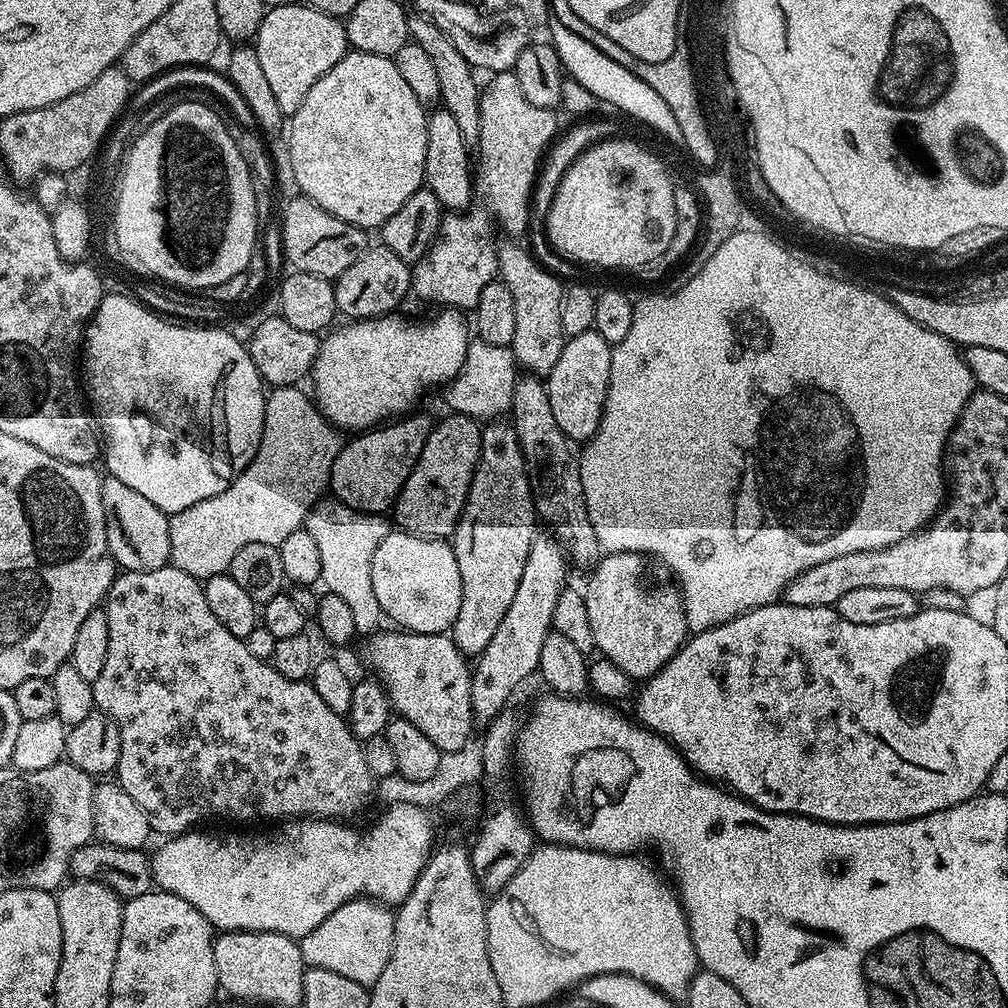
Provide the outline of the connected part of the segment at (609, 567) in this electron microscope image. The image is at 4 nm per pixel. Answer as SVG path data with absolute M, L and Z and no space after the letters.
M609 552L601 555L587 576L588 585L583 585L582 591L586 614L590 618L590 630L596 643L595 651L631 676L633 681L647 681L649 676L674 658L690 635L684 613L684 598L680 595L680 585L676 583L675 576L664 561L646 556L643 552Z

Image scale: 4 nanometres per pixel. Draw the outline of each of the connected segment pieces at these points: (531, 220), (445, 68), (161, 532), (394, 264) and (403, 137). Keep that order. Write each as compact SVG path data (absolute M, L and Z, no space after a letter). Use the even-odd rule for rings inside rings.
M584 118L573 128L568 128L559 133L556 139L552 141L539 169L536 183L532 190L532 203L528 210L528 226L526 236L532 239L530 243L530 251L545 268L555 269L556 260L558 261L558 253L551 244L548 243L548 215L550 214L550 206L554 202L554 194L558 194L558 186L562 182L562 178L566 174L566 170L570 170L570 166L574 166L577 158L584 153L590 146L600 144L603 140L613 139L617 135L616 124L612 120L600 120L604 118Z
M419 14L413 15L409 19L408 35L411 43L422 46L422 50L426 50L426 54L430 54L430 58L434 58L434 66L438 70L438 86L442 86L440 103L456 119L458 130L465 142L469 146L475 146L480 137L482 88L479 83L476 85L476 80L472 77L474 75L472 65L466 62L466 58L462 58L462 54L458 54L454 42L450 42L450 38L446 38L446 34L442 34L442 30L438 30L438 26L434 26L431 20Z
M105 475L102 480L102 506L106 514L106 538L110 554L117 565L126 572L145 572L169 567L170 526L169 513L158 510L150 498L138 494L126 482Z
M369 246L365 248L364 253L358 258L358 262L352 263L347 270L342 270L342 274L336 277L334 281L336 311L341 317L344 316L344 318L352 322L357 320L373 320L379 316L387 316L399 309L396 307L403 302L404 295L409 295L411 287L412 270L405 260L398 258L398 254L394 254L394 250L389 248Z
M350 50L302 98L302 106L291 113L288 128L288 160L301 193L322 210L365 230L379 230L424 184L426 126L428 112L414 98L410 86L398 74L395 59Z

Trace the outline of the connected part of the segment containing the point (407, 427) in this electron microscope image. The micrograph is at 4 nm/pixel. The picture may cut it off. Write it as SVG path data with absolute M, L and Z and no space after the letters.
M414 414L362 434L349 443L347 441L331 467L331 495L359 512L380 514L386 508L391 509L404 488L406 478L412 473L413 466L421 456L422 447L425 446L433 427L433 420L422 414Z

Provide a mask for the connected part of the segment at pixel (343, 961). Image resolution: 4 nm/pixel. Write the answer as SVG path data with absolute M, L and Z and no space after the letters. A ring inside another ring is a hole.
M357 898L338 906L326 922L314 926L310 934L299 937L298 943L307 967L334 970L334 974L342 974L342 978L371 986L382 978L382 970L386 970L386 962L390 962L395 929L396 917L391 907L371 898Z

